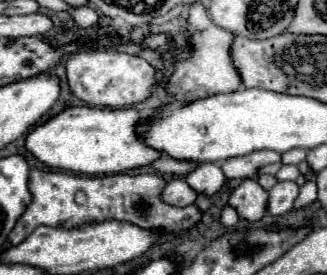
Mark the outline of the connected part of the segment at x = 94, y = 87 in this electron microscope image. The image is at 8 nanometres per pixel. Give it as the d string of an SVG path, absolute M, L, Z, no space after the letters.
M112 48L72 54L66 62L66 72L72 94L78 100L98 108L128 108L144 102L150 98L152 86L156 84L156 70L144 58L116 52Z

